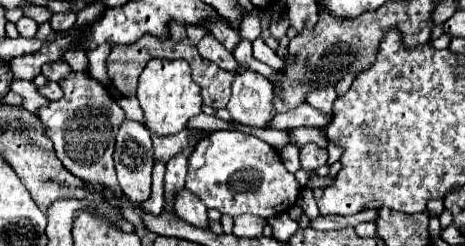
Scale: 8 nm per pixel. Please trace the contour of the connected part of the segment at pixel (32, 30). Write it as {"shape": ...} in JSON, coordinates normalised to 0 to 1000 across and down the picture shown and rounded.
{"shape":[[[43,73],[43,81],[34,89],[34,114],[39,114],[39,130],[43,130],[47,146],[69,154],[69,146],[77,146],[82,89],[77,89],[77,81],[69,81],[69,73]]]}

